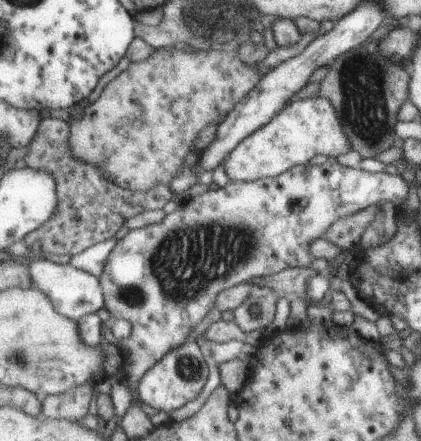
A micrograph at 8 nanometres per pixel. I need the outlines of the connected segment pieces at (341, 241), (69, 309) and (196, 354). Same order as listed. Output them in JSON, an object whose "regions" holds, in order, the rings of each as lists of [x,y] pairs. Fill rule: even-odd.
{"regions":[[[[377,202],[377,204],[371,204],[371,206],[355,212],[355,216],[343,216],[343,220],[336,220],[335,224],[331,224],[331,228],[327,229],[327,236],[324,236],[324,239],[341,249],[352,248],[359,242],[359,230],[371,222],[369,214],[371,212],[377,214],[380,206],[381,204]]],[[[35,260],[29,264],[30,280],[33,286],[49,298],[54,305],[55,312],[66,316],[69,320],[78,321],[86,314],[95,314],[103,307],[103,297],[101,294],[98,278],[92,274],[71,266],[70,263],[58,264],[51,261]]],[[[187,341],[167,352],[155,363],[137,384],[137,397],[144,409],[150,412],[173,412],[183,406],[187,400],[197,397],[203,382],[207,378],[207,366],[195,341]]]]}

